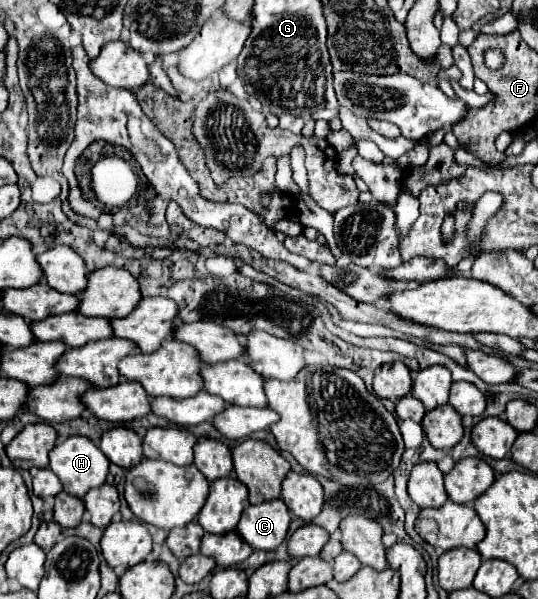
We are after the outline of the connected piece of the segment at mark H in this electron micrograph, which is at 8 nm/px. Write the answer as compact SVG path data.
M70 437L50 451L50 469L62 481L64 491L74 495L74 497L80 497L80 499L90 489L94 489L106 481L108 465L110 465L110 461L104 457L104 453L88 437Z

